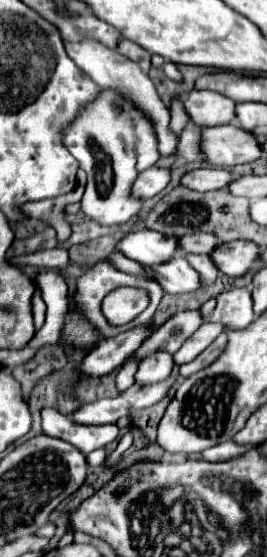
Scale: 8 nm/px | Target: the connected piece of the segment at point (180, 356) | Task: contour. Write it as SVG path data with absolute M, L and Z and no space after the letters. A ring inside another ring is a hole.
M203 323L185 343L183 347L173 355L175 357L175 365L183 365L193 361L201 351L205 351L223 331L223 325L215 325L215 323Z

